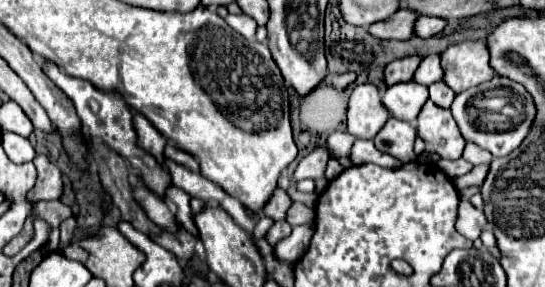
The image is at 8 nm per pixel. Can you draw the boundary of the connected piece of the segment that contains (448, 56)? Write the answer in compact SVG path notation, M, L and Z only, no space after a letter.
M485 39L451 45L441 53L441 59L441 65L445 69L443 81L455 89L455 93L491 81L495 75L495 69L489 65L489 47Z

